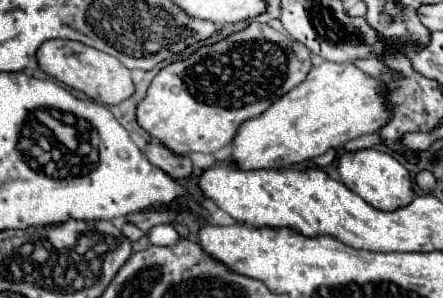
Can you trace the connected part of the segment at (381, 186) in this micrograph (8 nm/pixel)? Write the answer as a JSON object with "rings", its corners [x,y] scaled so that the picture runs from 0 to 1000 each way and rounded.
{"rings":[[[849,497],[777,510],[758,537],[758,570],[767,584],[772,617],[781,617],[790,638],[799,638],[813,664],[822,664],[835,691],[853,705],[894,705],[898,691],[916,691],[916,678],[935,664],[921,570],[876,510]]]}

